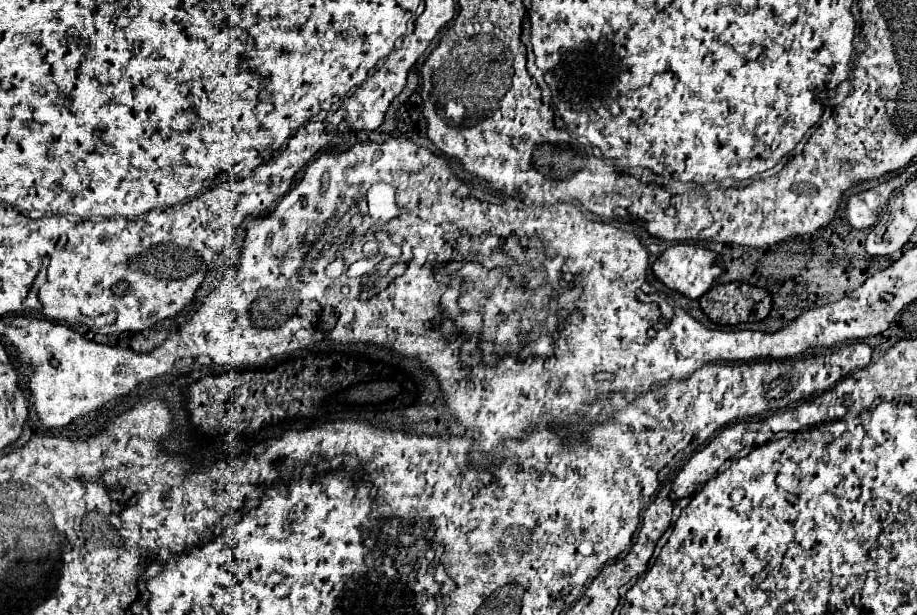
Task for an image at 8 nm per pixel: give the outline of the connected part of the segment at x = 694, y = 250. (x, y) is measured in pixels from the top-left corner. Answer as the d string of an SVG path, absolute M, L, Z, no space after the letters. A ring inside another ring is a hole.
M673 245L669 247L655 263L653 263L653 275L659 279L663 285L669 289L689 297L689 299L699 299L707 289L713 287L721 273L721 257L715 251L703 249L699 245Z

